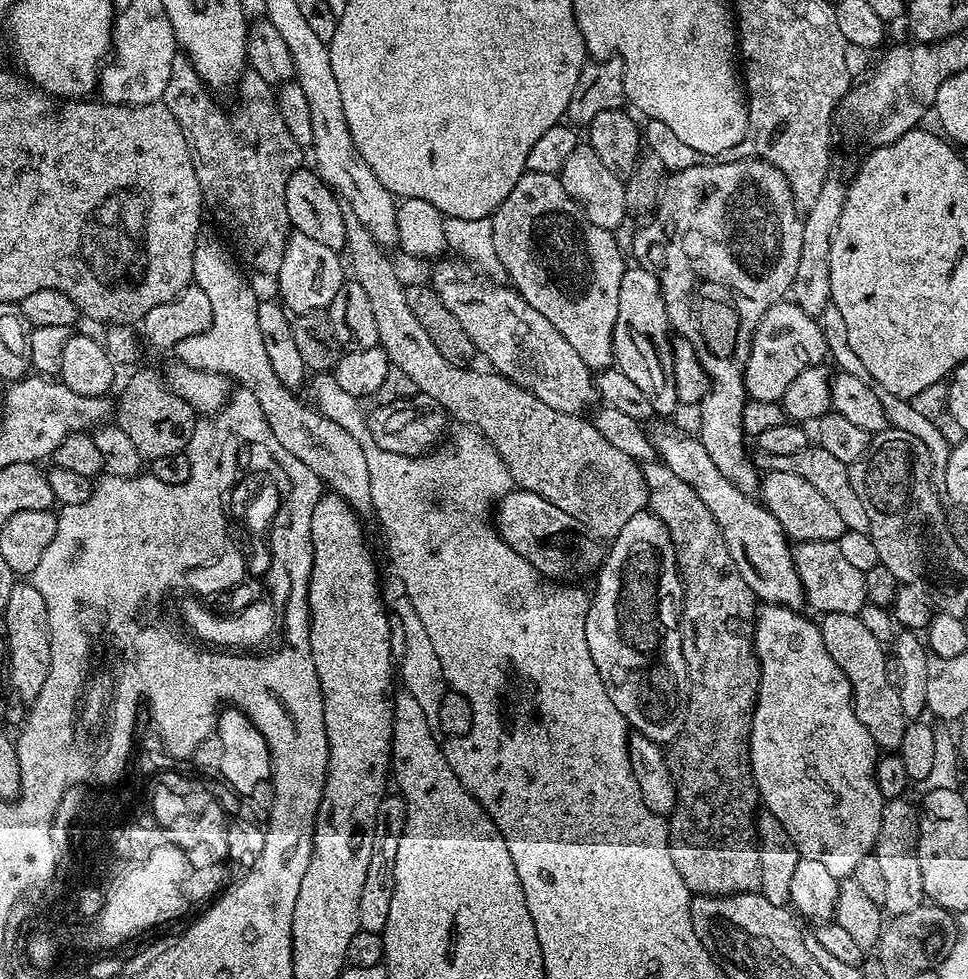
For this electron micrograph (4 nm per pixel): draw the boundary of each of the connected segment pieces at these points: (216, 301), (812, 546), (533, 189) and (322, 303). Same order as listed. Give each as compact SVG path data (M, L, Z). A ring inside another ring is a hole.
M208 238L196 243L192 278L197 286L206 290L206 298L210 298L212 321L202 334L176 344L175 359L191 368L205 368L222 374L239 387L250 390L250 394L258 398L258 406L262 406L262 414L266 414L266 422L270 422L270 430L274 430L278 443L288 453L294 454L298 462L306 462L321 485L328 487L329 484L332 487L329 489L344 499L357 517L368 516L372 512L370 477L359 435L343 429L315 407L307 404L307 408L302 401L295 400L293 389L287 388L278 374L274 374L258 326L258 295L248 285L247 278L236 269L233 253L225 248Z
M806 540L797 543L794 548L798 578L804 587L804 598L820 614L837 612L851 616L863 613L866 607L867 588L865 573L860 572L842 555L839 543L834 540Z
M525 170L522 178L506 194L506 202L490 217L493 226L494 254L503 275L508 275L511 287L520 293L542 318L550 318L554 330L574 346L578 358L593 370L613 367L612 335L618 318L618 286L622 286L622 274L626 267L620 244L613 233L602 226L594 226L590 218L566 194L557 174L538 174Z
M293 231L289 235L286 258L282 258L282 270L278 277L279 299L289 313L319 312L329 307L346 281L346 268L340 265L340 255L337 249L322 246L322 242L314 242L314 238L306 238L306 234L301 232Z

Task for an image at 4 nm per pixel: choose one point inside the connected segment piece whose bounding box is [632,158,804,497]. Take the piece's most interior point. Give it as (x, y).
(724, 240)

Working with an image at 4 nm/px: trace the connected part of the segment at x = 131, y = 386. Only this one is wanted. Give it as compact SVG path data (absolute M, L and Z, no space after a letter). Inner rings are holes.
M152 368L138 369L125 382L120 401L117 399L114 404L114 423L126 430L144 462L185 451L196 429L197 419L198 413L192 409L190 402L182 399L167 379Z

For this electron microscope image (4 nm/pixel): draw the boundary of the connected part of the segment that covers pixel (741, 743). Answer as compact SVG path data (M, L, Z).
M648 462L643 465L644 481L648 487L648 508L652 515L664 523L670 534L670 542L676 551L676 564L680 567L680 578L684 582L684 603L682 605L682 650L688 667L688 709L684 719L684 729L679 736L672 741L667 749L668 766L672 769L672 775L676 777L676 805L672 815L667 817L668 845L670 846L670 858L674 862L674 870L682 874L682 882L686 882L689 893L697 896L733 896L739 892L755 892L760 886L760 854L756 842L756 818L758 805L761 803L760 792L752 777L752 763L750 762L750 750L748 739L752 729L752 711L756 708L756 692L760 688L760 660L756 657L754 637L756 634L756 613L758 601L756 595L746 586L746 578L738 574L738 566L734 566L734 558L730 558L730 550L726 546L726 540L719 530L718 522L713 514L706 508L705 503L698 494L690 488L689 483L682 482L673 470L661 462Z

